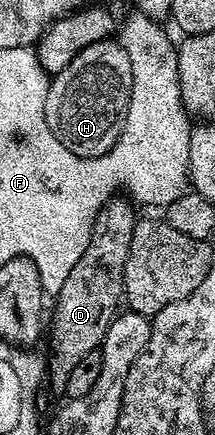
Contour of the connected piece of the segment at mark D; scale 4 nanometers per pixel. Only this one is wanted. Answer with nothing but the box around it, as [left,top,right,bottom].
[46,197,138,393]

